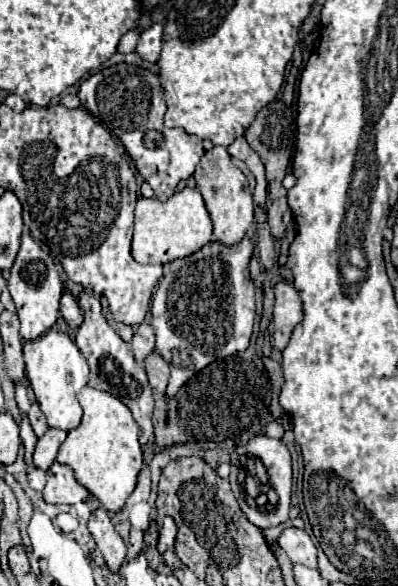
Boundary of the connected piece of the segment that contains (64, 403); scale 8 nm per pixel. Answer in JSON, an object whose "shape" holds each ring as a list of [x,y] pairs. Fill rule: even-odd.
{"shape":[[[50,329],[46,335],[24,343],[24,361],[26,377],[32,385],[42,413],[48,419],[48,425],[64,431],[76,429],[82,419],[82,407],[76,401],[76,393],[88,383],[88,363],[74,339],[64,331]]]}

